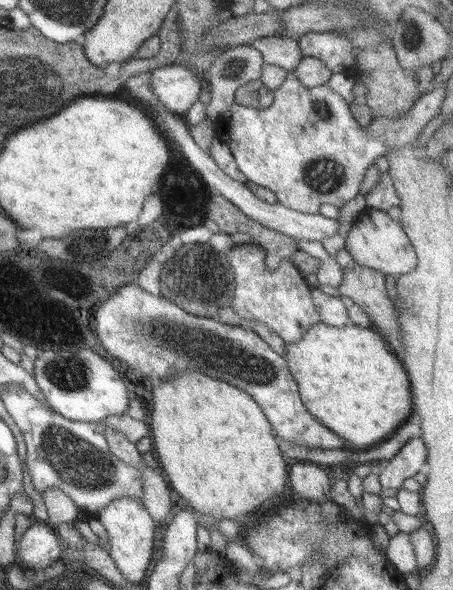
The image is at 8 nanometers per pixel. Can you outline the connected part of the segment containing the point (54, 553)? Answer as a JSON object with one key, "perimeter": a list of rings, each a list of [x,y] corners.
{"perimeter":[[[34,522],[17,540],[17,556],[20,562],[32,570],[43,570],[62,556],[59,536],[55,530],[43,522]]]}

